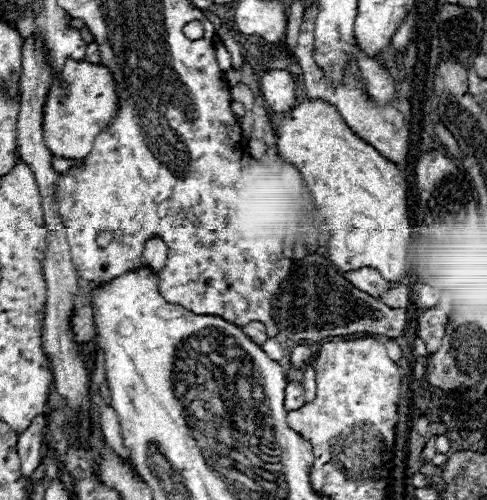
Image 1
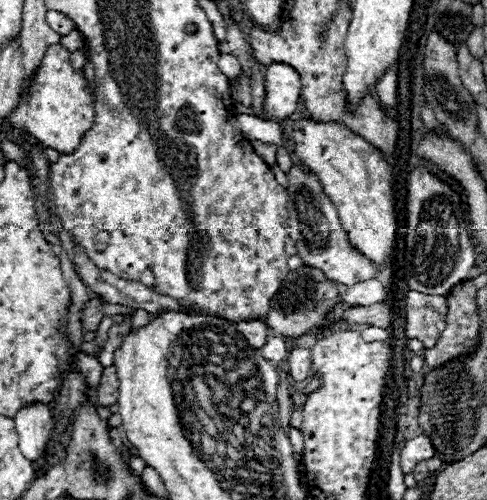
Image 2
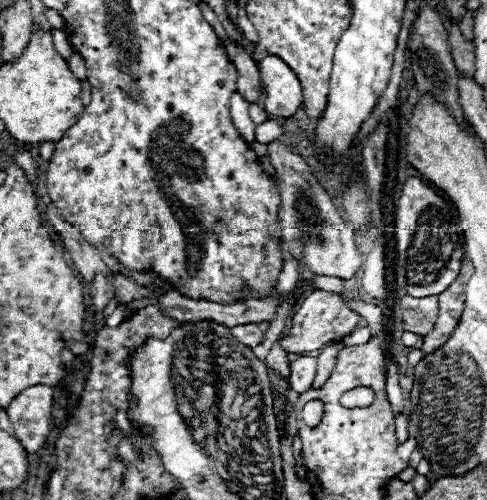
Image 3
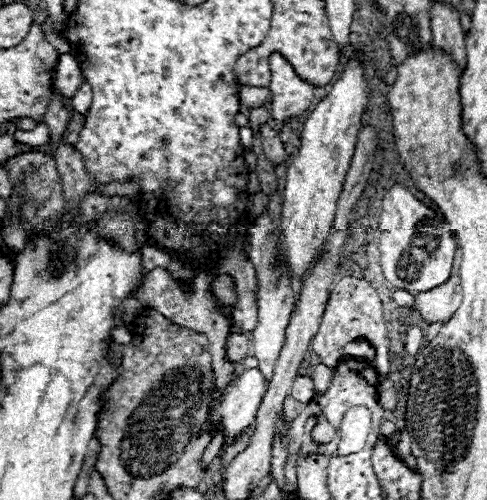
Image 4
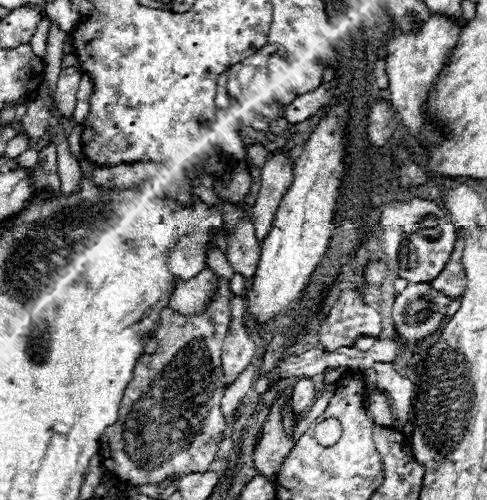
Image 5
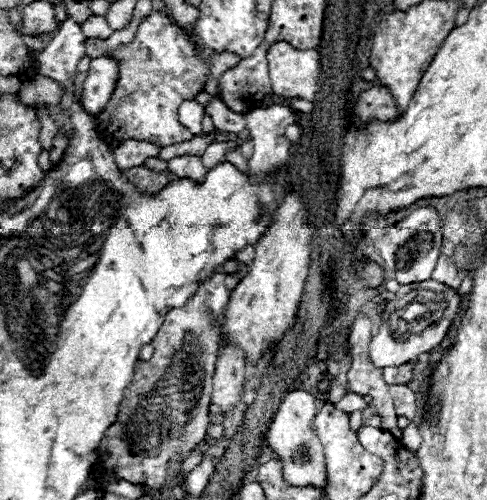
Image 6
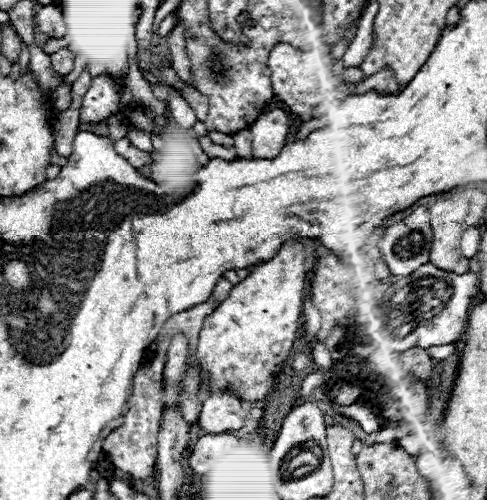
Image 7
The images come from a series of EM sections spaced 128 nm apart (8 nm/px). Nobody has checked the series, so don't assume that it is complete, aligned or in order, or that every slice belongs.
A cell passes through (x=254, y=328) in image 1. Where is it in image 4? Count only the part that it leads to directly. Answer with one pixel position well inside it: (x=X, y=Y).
(x=238, y=345)

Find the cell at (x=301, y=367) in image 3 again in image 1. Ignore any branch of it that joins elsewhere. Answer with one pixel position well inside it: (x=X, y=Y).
(x=300, y=357)

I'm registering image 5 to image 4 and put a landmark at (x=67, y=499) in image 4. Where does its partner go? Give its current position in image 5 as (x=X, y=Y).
(x=71, y=495)

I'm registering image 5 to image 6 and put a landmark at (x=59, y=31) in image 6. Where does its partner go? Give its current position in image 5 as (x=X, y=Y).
(x=55, y=35)

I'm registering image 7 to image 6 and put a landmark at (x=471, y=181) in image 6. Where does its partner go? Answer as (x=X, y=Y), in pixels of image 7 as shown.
(x=469, y=175)

